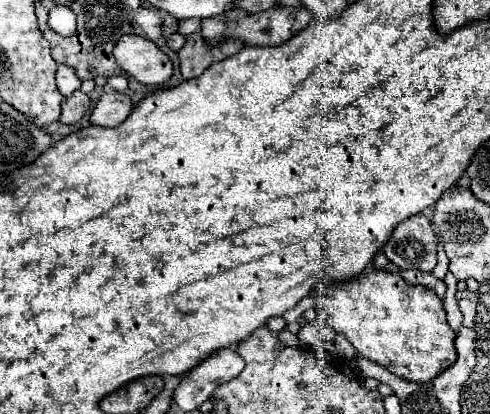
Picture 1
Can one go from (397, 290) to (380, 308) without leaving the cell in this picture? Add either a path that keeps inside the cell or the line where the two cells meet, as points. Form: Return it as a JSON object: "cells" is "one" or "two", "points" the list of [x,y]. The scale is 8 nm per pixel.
{"cells":"one","points":[[384,299]]}

